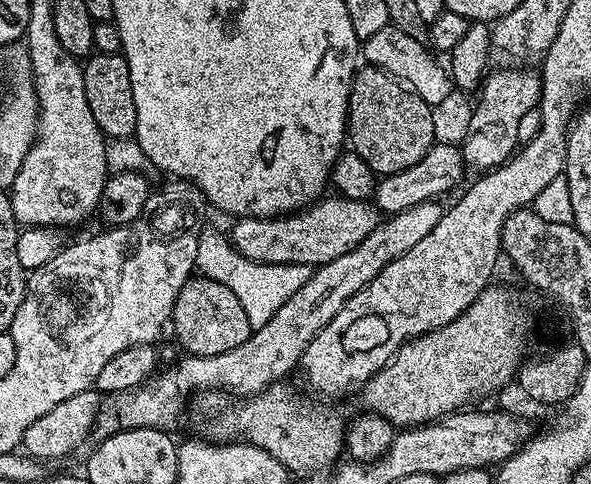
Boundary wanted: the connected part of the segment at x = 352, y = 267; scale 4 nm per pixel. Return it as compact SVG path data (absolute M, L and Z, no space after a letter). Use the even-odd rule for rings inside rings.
M441 202L412 205L412 209L404 209L383 218L376 229L372 229L372 233L368 233L360 245L344 253L344 257L336 257L336 261L328 261L313 268L308 281L300 285L300 290L288 297L280 309L276 309L276 317L272 317L268 325L253 328L244 345L236 345L236 349L228 349L228 353L212 357L186 355L171 371L158 377L156 375L145 385L105 396L94 422L93 436L101 441L117 431L131 431L141 427L170 429L182 413L182 395L193 396L195 393L221 389L231 396L245 397L260 393L264 388L283 380L293 367L295 370L299 366L304 349L308 349L316 333L320 333L320 329L324 329L324 325L328 325L336 313L340 313L348 300L368 286L389 263L408 253L416 241L432 233L444 210L443 204L438 203Z

